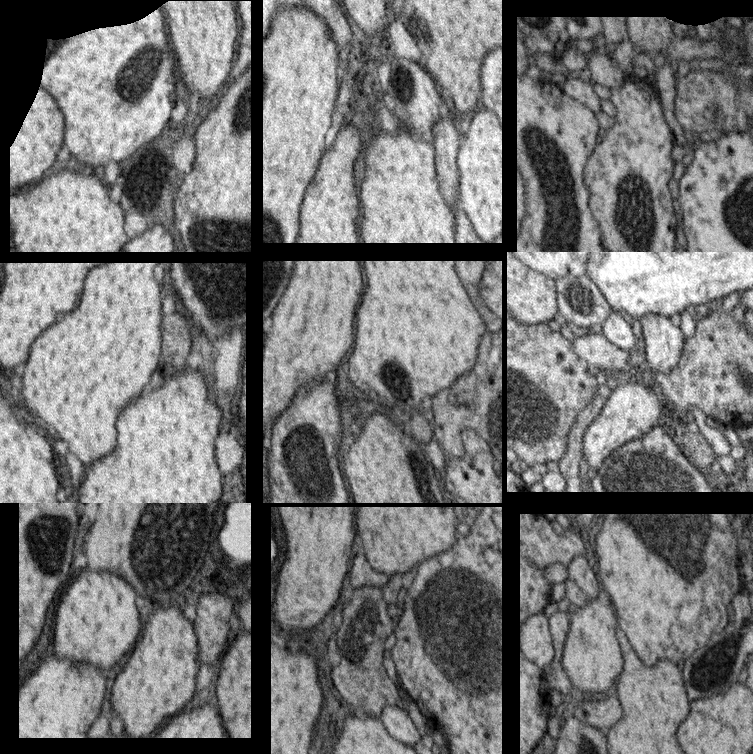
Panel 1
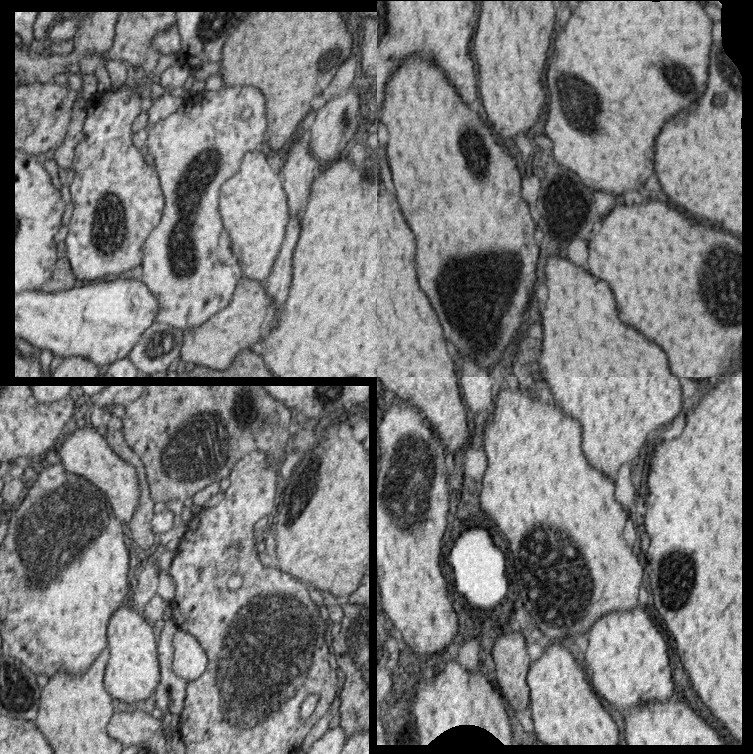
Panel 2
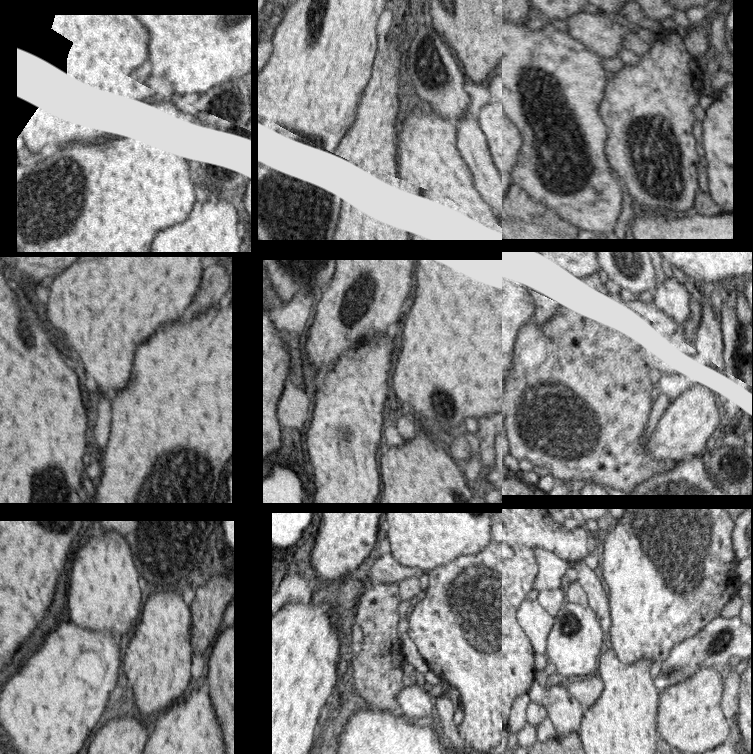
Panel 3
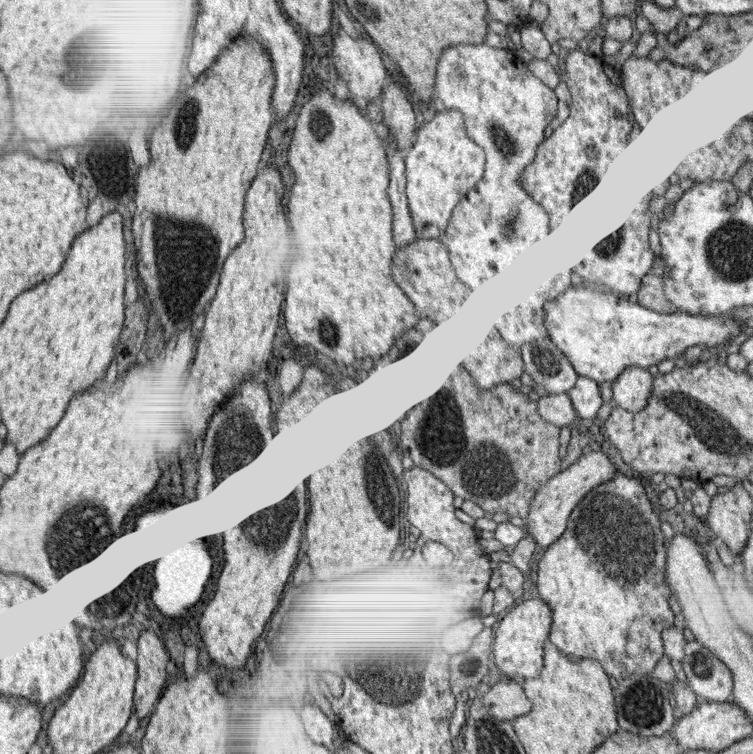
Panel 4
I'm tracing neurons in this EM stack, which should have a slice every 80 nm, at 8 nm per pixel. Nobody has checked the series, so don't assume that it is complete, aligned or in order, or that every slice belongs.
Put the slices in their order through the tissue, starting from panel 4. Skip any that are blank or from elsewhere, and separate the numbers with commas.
4, 2, 1, 3

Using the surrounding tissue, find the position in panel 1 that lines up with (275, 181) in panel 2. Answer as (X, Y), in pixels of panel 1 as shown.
(469, 140)

